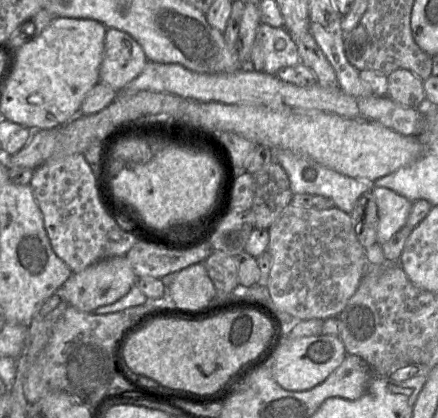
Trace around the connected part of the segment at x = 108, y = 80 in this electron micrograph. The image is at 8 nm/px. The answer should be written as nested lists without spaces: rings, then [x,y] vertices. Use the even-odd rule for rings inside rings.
[[[107,28],[99,82],[119,92],[144,69],[147,58],[142,47],[128,33]]]

